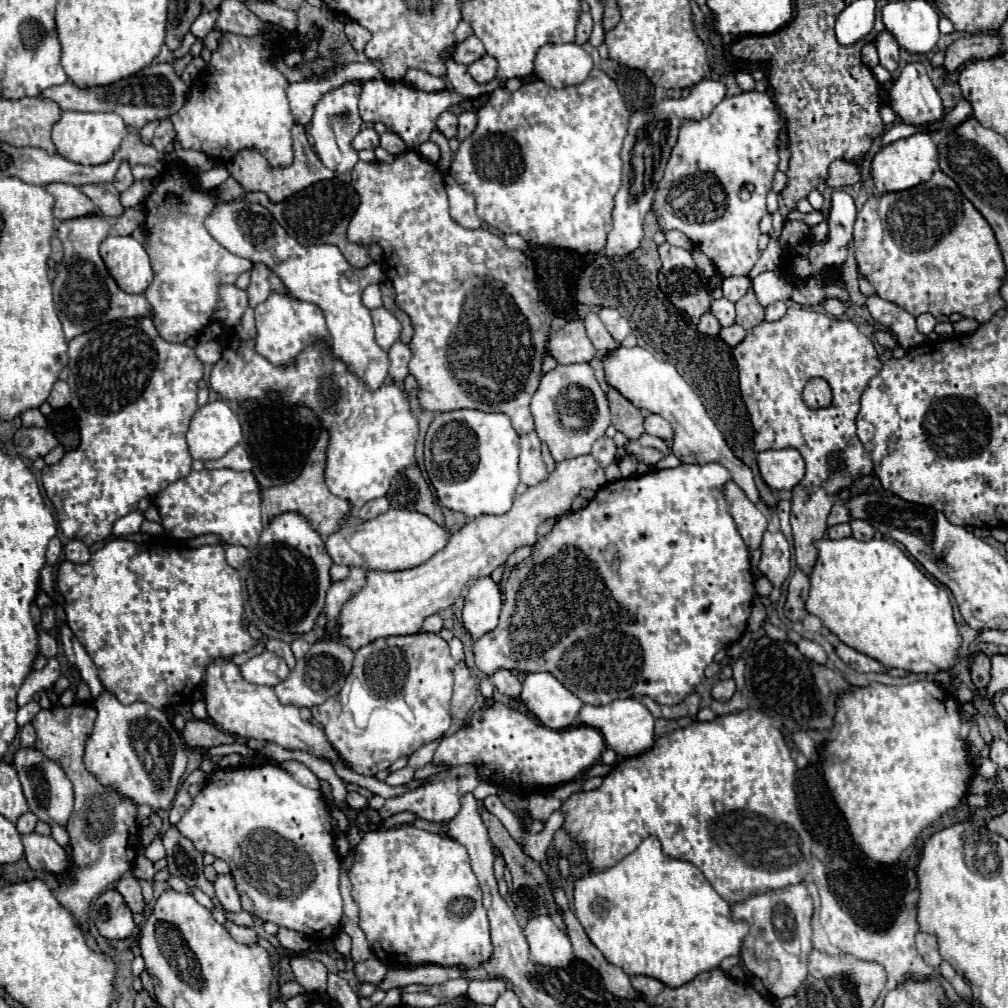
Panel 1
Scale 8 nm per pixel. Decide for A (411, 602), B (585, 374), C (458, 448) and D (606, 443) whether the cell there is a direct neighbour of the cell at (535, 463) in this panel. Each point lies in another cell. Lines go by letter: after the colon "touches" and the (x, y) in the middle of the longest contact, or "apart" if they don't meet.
A: touches (538, 483)
B: touches (538, 436)
C: touches (518, 461)
D: apart

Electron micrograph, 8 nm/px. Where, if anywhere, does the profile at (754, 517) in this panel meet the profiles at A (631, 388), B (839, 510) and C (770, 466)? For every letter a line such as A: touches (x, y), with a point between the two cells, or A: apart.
A: touches (744, 492)
B: apart
C: apart

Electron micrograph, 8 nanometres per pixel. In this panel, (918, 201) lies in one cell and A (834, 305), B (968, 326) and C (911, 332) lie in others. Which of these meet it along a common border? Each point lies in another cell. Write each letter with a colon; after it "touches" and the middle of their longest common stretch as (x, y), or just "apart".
A: apart
B: touches (973, 318)
C: touches (896, 305)

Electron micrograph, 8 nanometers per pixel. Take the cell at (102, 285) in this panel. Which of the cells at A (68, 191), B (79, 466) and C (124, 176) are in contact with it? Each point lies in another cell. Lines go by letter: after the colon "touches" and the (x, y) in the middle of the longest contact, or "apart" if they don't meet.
A: touches (78, 216)
B: touches (109, 321)
C: apart

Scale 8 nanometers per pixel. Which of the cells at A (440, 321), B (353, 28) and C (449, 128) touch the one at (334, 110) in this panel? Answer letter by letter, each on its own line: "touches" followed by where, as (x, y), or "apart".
A: touches (353, 167)
B: apart
C: apart

